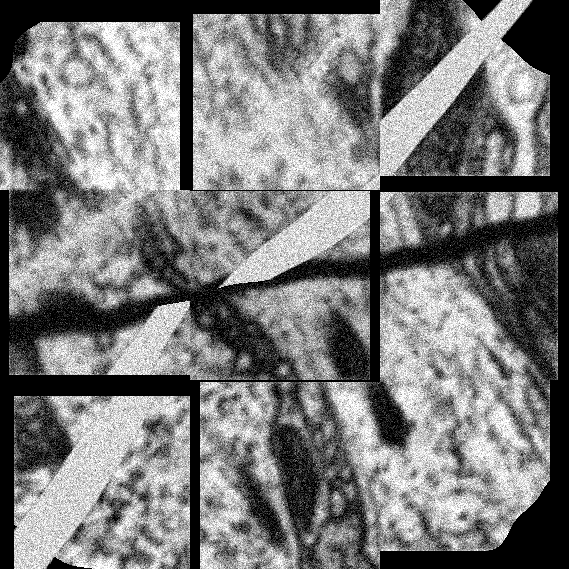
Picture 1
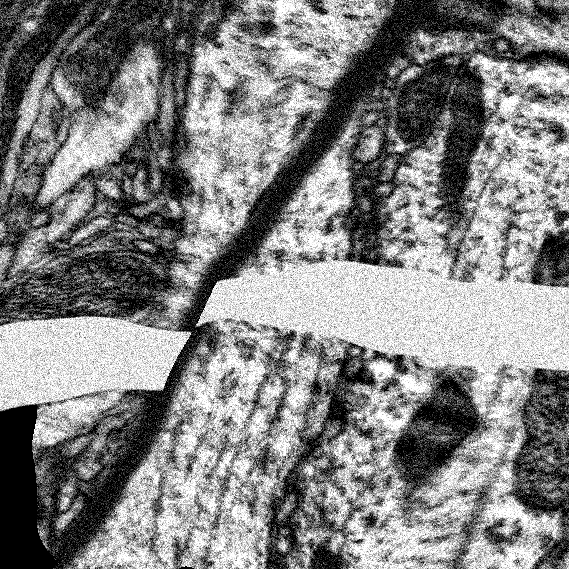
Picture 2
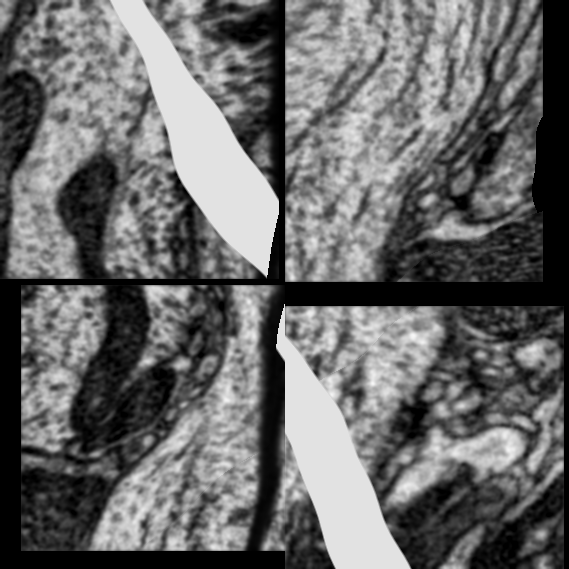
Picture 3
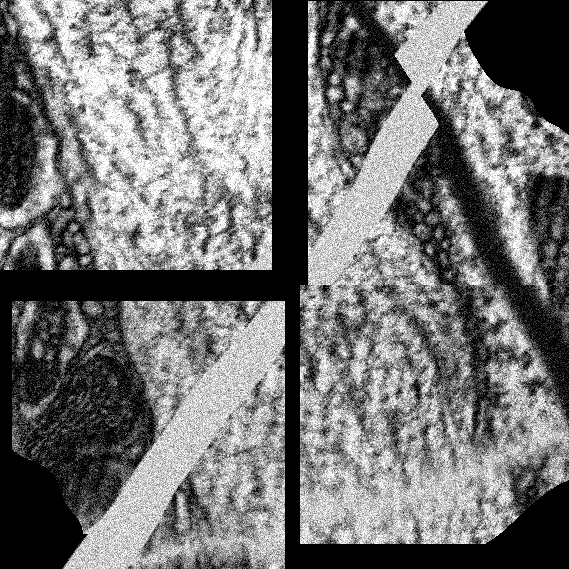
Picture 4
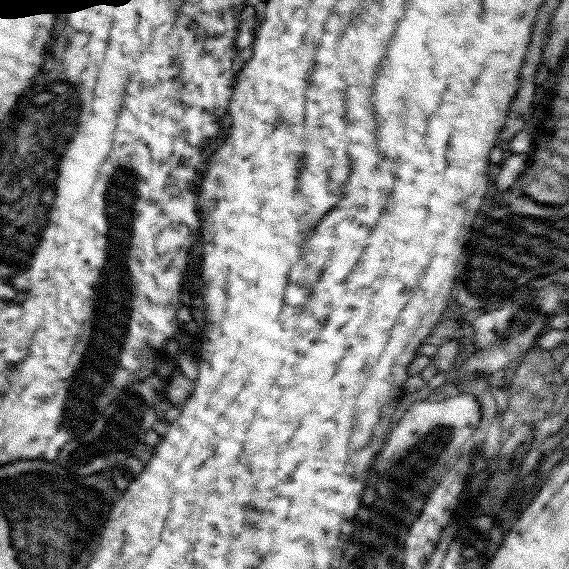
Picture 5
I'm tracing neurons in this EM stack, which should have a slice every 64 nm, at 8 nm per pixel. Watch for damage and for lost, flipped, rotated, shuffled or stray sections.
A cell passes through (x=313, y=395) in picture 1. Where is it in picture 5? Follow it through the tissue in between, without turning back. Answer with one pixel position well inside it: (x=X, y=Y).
(x=179, y=390)

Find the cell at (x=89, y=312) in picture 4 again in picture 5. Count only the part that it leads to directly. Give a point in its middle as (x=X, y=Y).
(x=445, y=357)

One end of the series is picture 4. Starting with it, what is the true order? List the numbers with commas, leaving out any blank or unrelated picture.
4, 5, 3, 2, 1

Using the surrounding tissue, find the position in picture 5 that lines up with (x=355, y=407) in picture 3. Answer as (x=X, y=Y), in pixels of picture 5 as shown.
(x=356, y=386)

